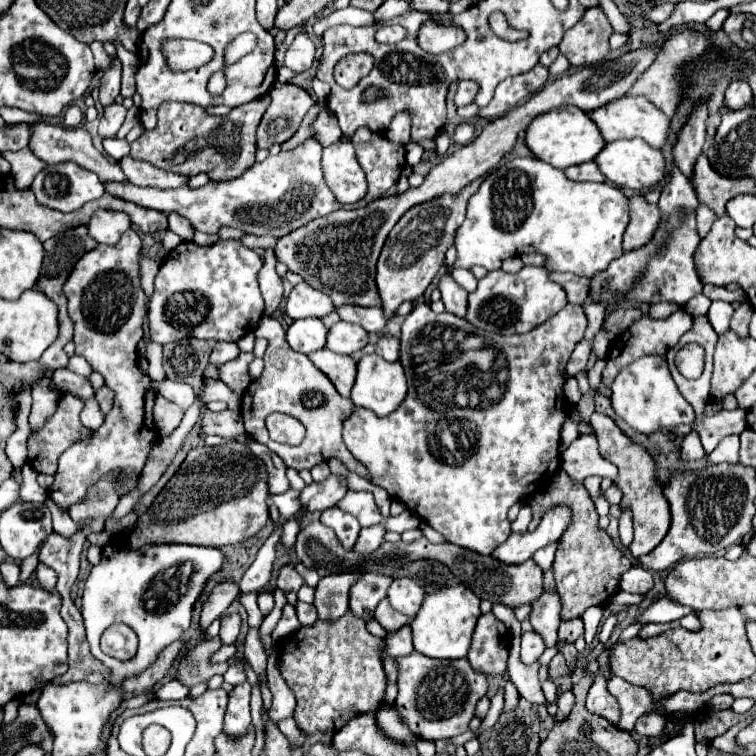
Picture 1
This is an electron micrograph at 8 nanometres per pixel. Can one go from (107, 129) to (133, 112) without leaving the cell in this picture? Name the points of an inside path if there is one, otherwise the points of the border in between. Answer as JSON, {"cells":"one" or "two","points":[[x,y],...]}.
{"cells":"two","points":[[116,138],[117,133],[125,120],[128,109]]}

